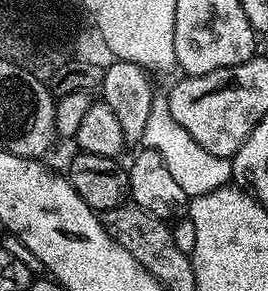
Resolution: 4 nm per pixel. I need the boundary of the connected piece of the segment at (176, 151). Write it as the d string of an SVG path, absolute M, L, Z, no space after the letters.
M155 92L152 107L148 107L148 124L144 126L141 144L147 149L154 149L156 155L164 159L171 176L175 177L175 182L189 198L193 199L231 184L234 176L233 160L204 151L204 147L200 147L200 143L196 143L196 139L192 139L192 135L188 135L188 131L184 131L184 127L180 127L176 119L172 119L170 98L165 92Z

